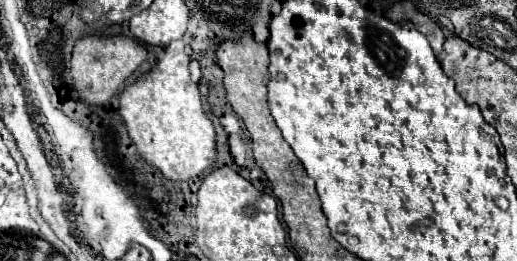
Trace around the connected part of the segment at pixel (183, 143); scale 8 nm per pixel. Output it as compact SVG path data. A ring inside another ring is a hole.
M183 40L171 42L157 66L119 94L119 114L141 158L157 166L165 178L189 180L215 162L215 130L203 114L197 84L191 82Z

